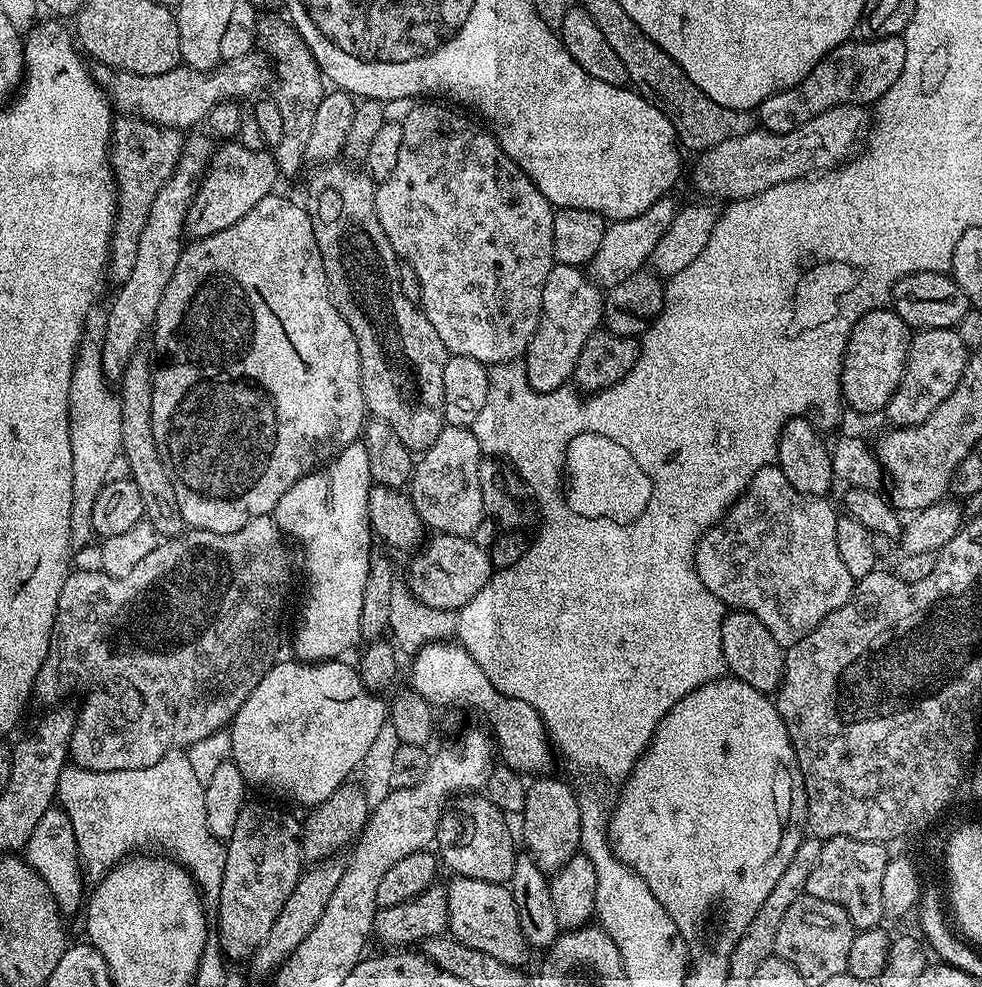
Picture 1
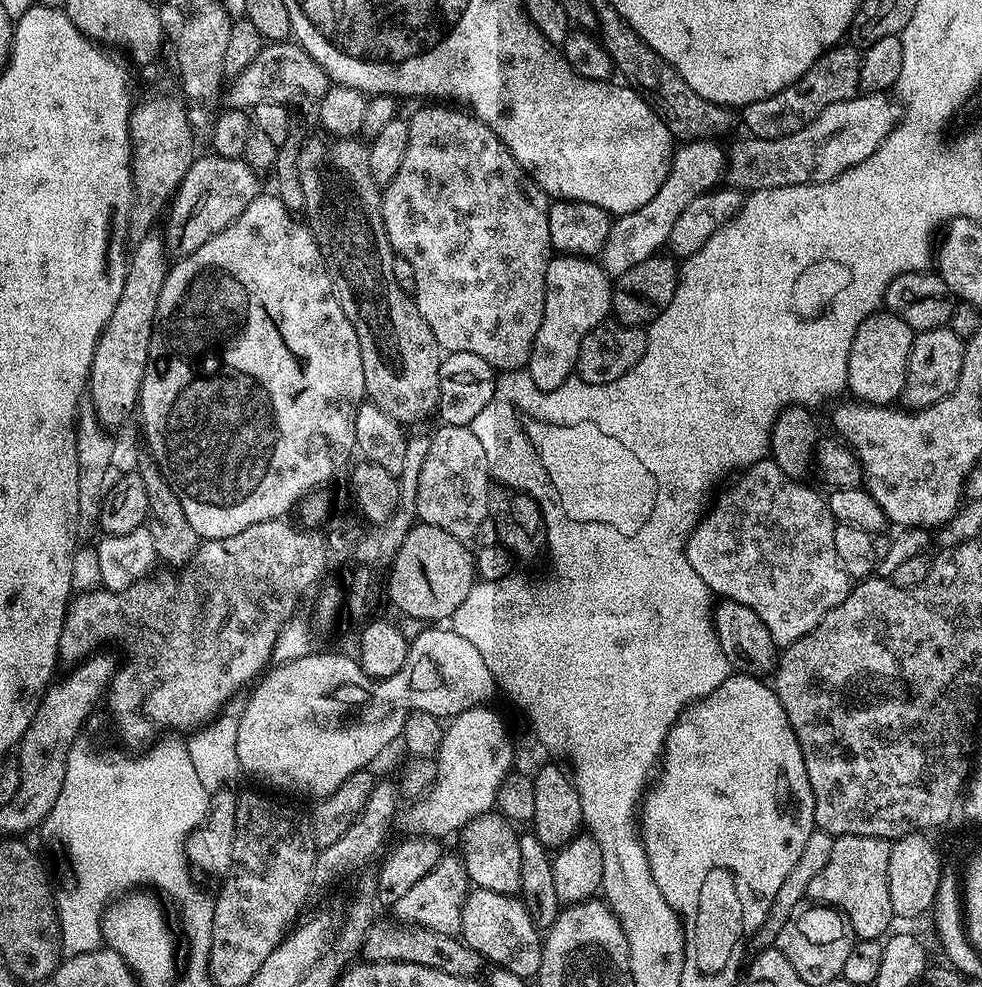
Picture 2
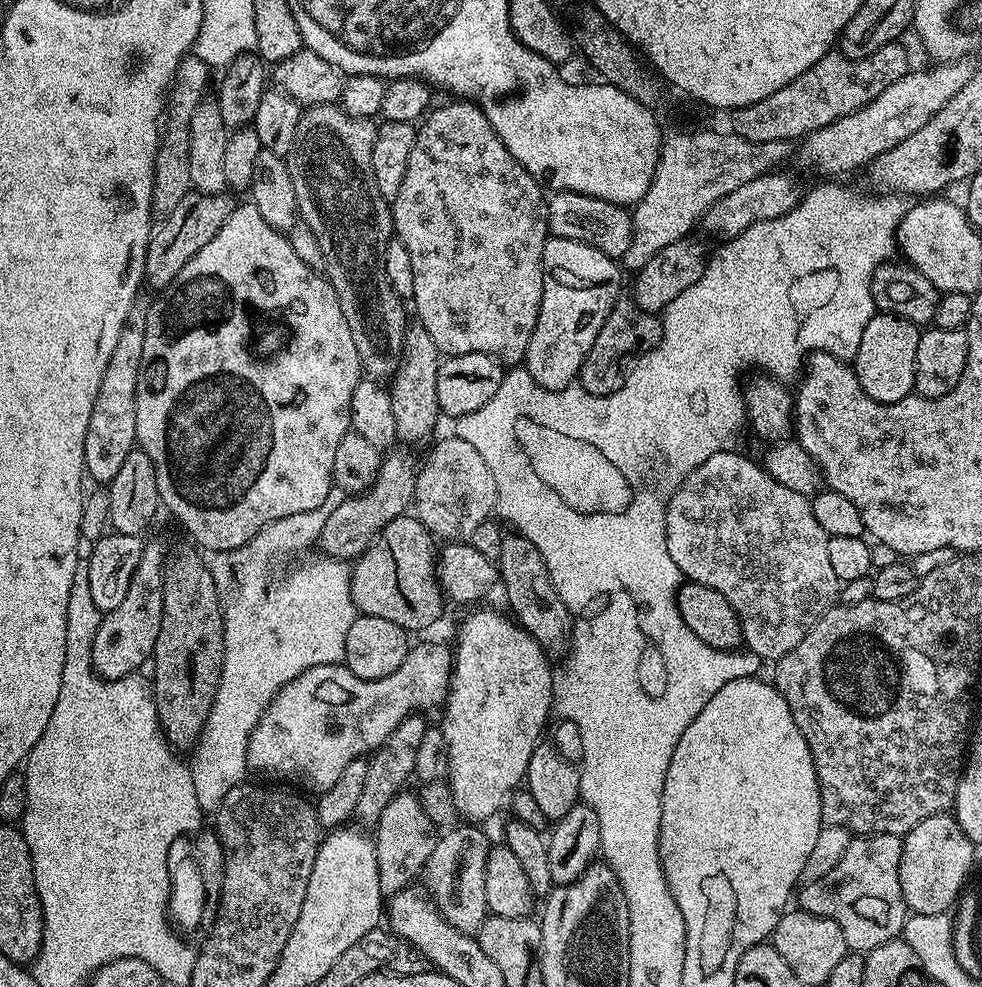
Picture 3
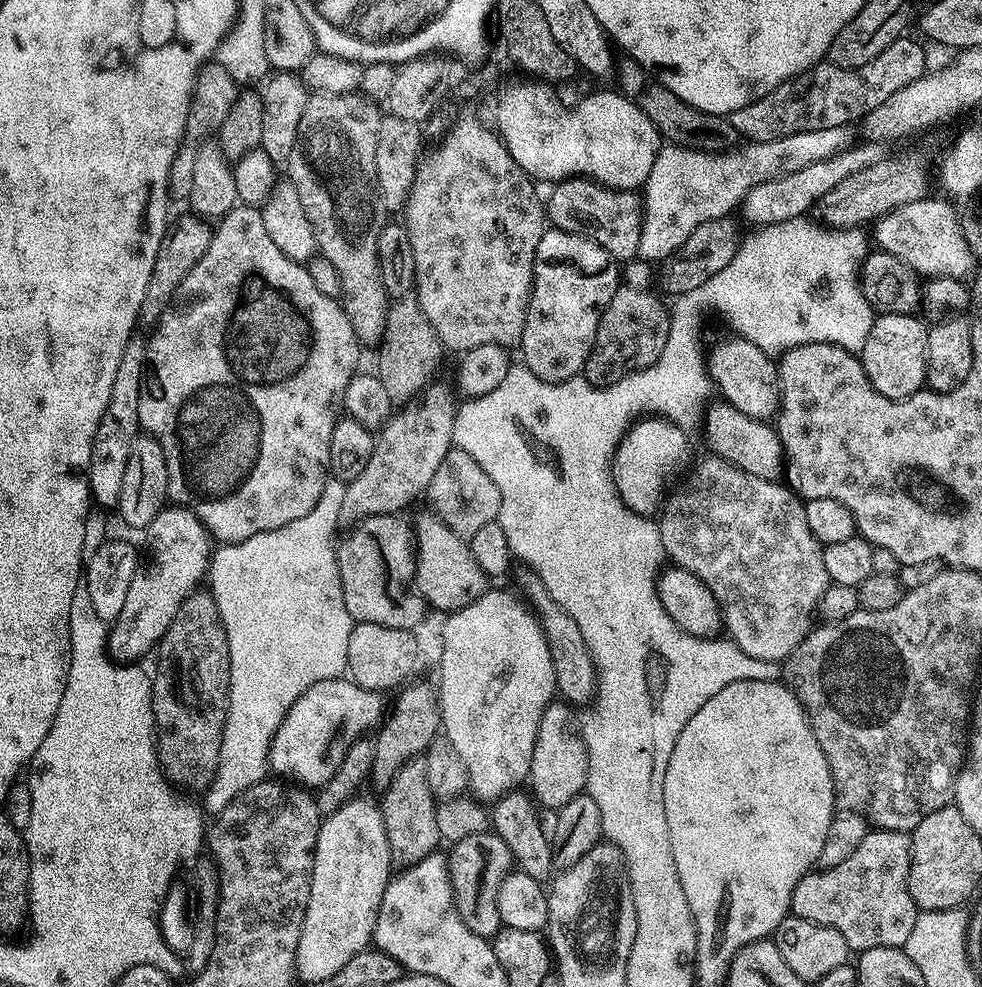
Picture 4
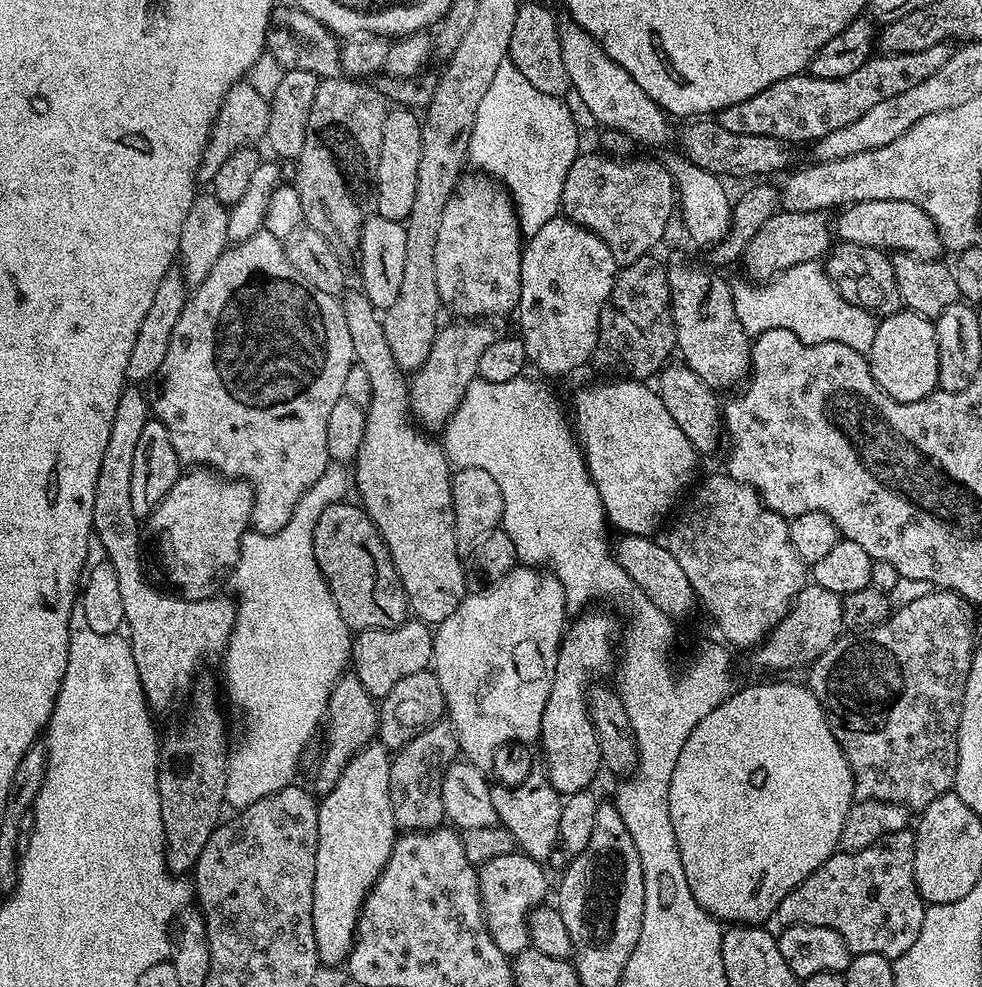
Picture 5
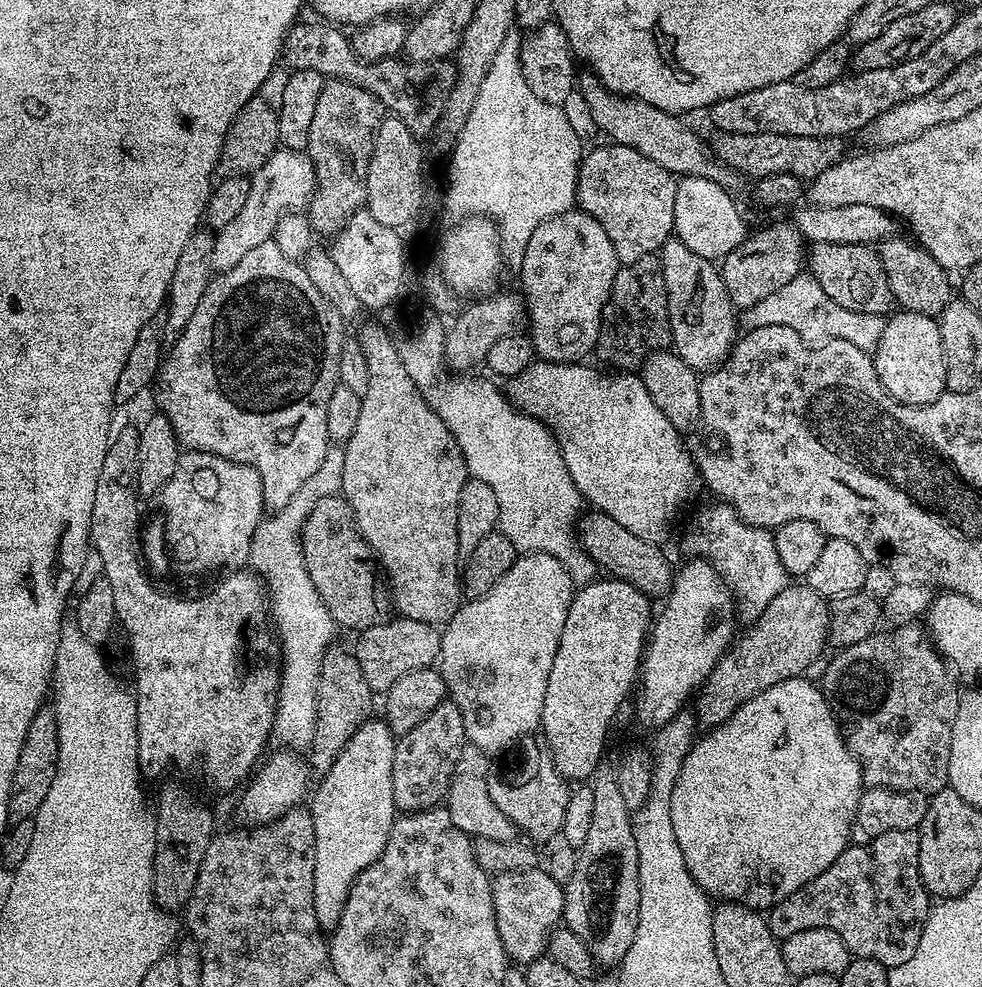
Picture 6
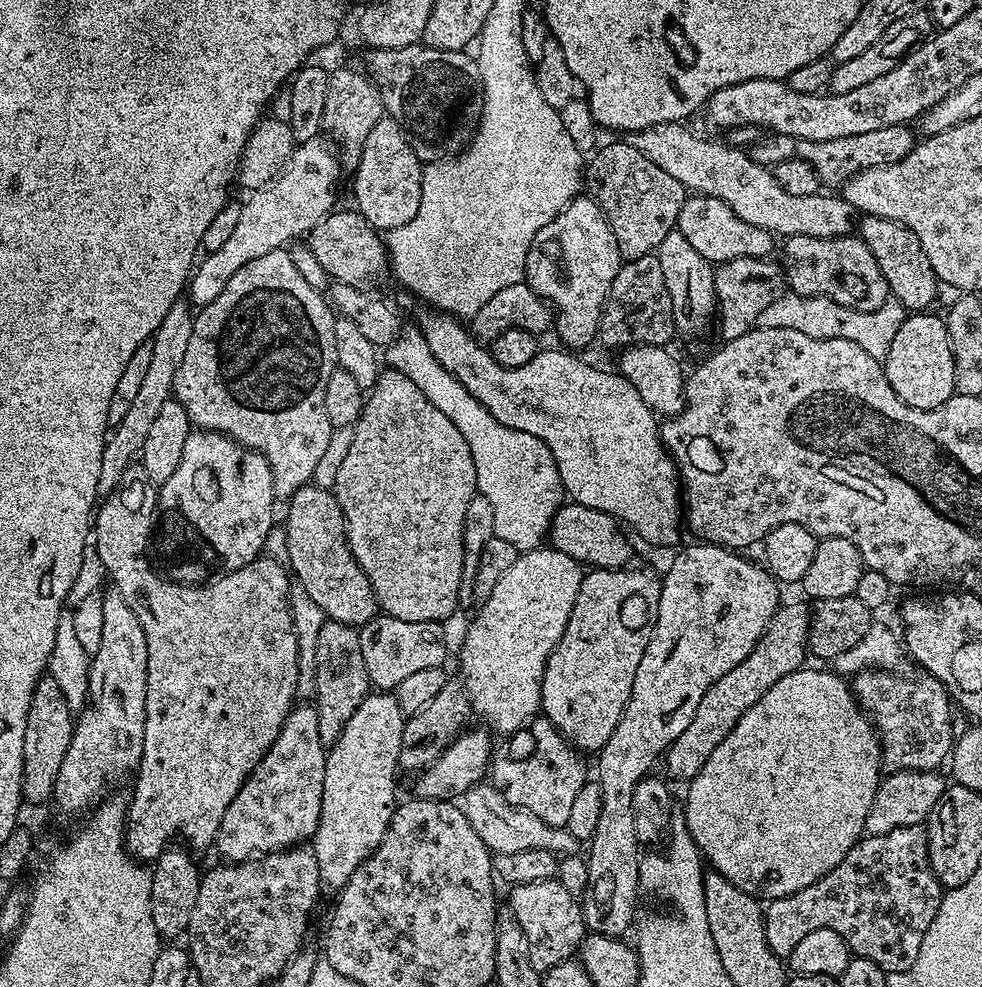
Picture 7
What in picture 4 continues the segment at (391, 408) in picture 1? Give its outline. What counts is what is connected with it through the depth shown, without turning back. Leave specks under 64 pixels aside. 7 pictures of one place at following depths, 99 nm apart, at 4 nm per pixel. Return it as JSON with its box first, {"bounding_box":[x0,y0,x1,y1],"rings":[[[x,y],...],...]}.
{"bounding_box":[286,91,390,346],"rings":[[[363,91],[343,92],[342,94],[332,94],[330,92],[312,92],[306,102],[306,114],[302,114],[302,126],[298,126],[298,138],[294,142],[294,150],[290,154],[286,165],[288,171],[287,179],[298,190],[298,198],[302,202],[302,210],[306,210],[306,218],[310,218],[310,226],[316,235],[316,247],[319,255],[328,259],[334,269],[337,270],[341,279],[342,303],[344,313],[350,318],[350,326],[354,326],[354,334],[361,345],[372,346],[379,345],[380,339],[384,337],[386,330],[386,318],[388,317],[388,306],[390,297],[387,290],[384,289],[382,274],[378,266],[378,238],[380,232],[386,223],[386,213],[380,205],[380,192],[376,189],[376,167],[374,166],[374,157],[378,151],[378,126],[382,115],[382,108],[377,101],[371,100],[365,96]]]}

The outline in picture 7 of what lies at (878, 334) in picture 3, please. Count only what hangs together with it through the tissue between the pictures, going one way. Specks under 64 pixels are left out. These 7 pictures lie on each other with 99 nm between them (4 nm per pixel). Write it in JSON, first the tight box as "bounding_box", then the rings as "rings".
{"bounding_box":[882,314,956,410],"rings":[[[932,314],[905,315],[902,326],[890,342],[890,350],[882,361],[884,373],[898,398],[906,406],[918,410],[941,408],[956,392],[954,382],[954,354],[950,350],[948,326]]]}

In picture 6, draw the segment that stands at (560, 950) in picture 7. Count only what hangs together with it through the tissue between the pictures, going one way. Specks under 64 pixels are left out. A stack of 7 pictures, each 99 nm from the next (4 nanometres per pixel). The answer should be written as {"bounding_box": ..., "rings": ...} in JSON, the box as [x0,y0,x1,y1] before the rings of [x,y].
{"bounding_box":[492,870,564,966],"rings":[[[544,870],[502,872],[492,880],[492,901],[498,934],[509,961],[527,966],[545,955],[548,937],[561,923],[564,914],[562,885],[554,882]]]}

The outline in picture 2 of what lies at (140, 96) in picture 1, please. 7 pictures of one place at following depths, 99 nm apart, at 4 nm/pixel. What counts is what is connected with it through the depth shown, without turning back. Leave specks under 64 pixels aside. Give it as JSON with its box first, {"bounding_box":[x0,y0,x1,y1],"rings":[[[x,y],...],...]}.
{"bounding_box":[227,42,330,110],"rings":[[[268,42],[264,49],[254,58],[254,62],[245,72],[233,81],[232,94],[227,95],[233,109],[251,110],[262,102],[278,102],[285,106],[300,104],[303,100],[318,102],[323,98],[330,87],[326,70],[310,58],[306,49],[295,42]]]}

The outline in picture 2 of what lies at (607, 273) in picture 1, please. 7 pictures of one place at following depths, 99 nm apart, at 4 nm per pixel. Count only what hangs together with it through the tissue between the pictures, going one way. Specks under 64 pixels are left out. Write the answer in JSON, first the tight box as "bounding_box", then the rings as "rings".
{"bounding_box":[598,140,726,277],"rings":[[[689,140],[679,145],[673,151],[671,169],[658,194],[654,194],[654,198],[638,210],[613,219],[612,237],[598,257],[600,267],[609,277],[626,274],[626,270],[634,270],[638,262],[646,262],[646,258],[657,255],[667,245],[674,222],[690,206],[690,202],[704,192],[713,191],[725,179],[726,152],[718,145],[716,140]]]}

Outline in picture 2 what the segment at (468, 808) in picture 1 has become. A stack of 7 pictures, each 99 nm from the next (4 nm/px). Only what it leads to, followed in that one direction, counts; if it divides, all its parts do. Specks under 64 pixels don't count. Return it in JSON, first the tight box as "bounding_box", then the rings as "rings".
{"bounding_box":[458,814,522,897],"rings":[[[499,814],[479,816],[462,829],[458,839],[464,868],[475,887],[492,890],[502,896],[515,897],[519,893],[522,882],[522,853],[518,851],[520,836],[509,821]]]}

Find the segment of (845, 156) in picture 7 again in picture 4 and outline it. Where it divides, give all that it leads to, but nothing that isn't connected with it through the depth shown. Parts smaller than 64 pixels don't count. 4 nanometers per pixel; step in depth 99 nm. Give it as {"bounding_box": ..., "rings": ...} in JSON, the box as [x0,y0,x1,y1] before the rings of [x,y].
{"bounding_box":[618,58,742,154],"rings":[[[631,58],[625,59],[623,62],[625,64],[621,68],[619,65],[618,68],[618,76],[620,72],[621,84],[619,87],[629,97],[638,97],[638,103],[646,114],[646,118],[650,118],[650,122],[654,122],[654,126],[660,132],[661,137],[669,145],[693,148],[698,152],[727,154],[741,143],[742,138],[736,133],[734,126],[730,126],[730,122],[725,117],[703,112],[686,102],[682,102],[682,98],[678,98],[670,90],[666,90],[666,86],[662,86],[661,84],[652,82],[649,83],[649,88],[644,88],[644,80],[646,81],[644,69]]]}

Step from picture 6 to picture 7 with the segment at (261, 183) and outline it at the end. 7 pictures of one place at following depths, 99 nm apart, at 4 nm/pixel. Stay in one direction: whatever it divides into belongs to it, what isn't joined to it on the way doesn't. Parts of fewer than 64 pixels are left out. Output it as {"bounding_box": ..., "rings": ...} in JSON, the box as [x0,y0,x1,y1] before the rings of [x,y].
{"bounding_box":[186,139,338,309],"rings":[[[319,139],[297,143],[292,149],[292,157],[284,163],[284,169],[269,184],[255,189],[248,201],[243,201],[238,226],[234,226],[229,240],[195,265],[186,296],[197,309],[214,302],[214,298],[222,294],[222,286],[226,286],[246,262],[254,262],[254,258],[262,258],[262,254],[270,254],[275,248],[284,248],[287,240],[292,242],[303,237],[333,211],[338,160],[327,143],[320,143]]]}

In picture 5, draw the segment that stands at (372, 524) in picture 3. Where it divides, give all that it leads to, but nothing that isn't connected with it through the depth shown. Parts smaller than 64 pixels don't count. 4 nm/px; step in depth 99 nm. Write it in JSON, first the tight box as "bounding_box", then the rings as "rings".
{"bounding_box":[408,318,498,434],"rings":[[[456,318],[453,324],[448,324],[437,331],[430,354],[426,354],[426,362],[421,368],[417,368],[411,373],[408,386],[408,411],[411,419],[415,421],[421,429],[429,433],[436,434],[447,425],[449,416],[458,410],[466,390],[472,380],[478,376],[478,362],[482,358],[482,353],[487,350],[492,343],[498,339],[495,323],[489,322],[484,318]]]}

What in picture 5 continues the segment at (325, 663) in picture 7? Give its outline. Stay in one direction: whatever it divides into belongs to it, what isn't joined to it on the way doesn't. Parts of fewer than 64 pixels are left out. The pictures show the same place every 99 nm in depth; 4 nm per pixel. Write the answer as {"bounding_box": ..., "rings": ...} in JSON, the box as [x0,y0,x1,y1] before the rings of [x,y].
{"bounding_box":[310,674,380,798],"rings":[[[345,674],[337,680],[328,699],[326,709],[326,723],[322,728],[324,740],[328,745],[316,764],[316,777],[313,778],[310,788],[317,797],[323,798],[338,786],[338,778],[342,778],[342,770],[355,758],[367,744],[377,739],[380,726],[380,714],[377,701],[362,686],[362,682],[354,674]]]}

